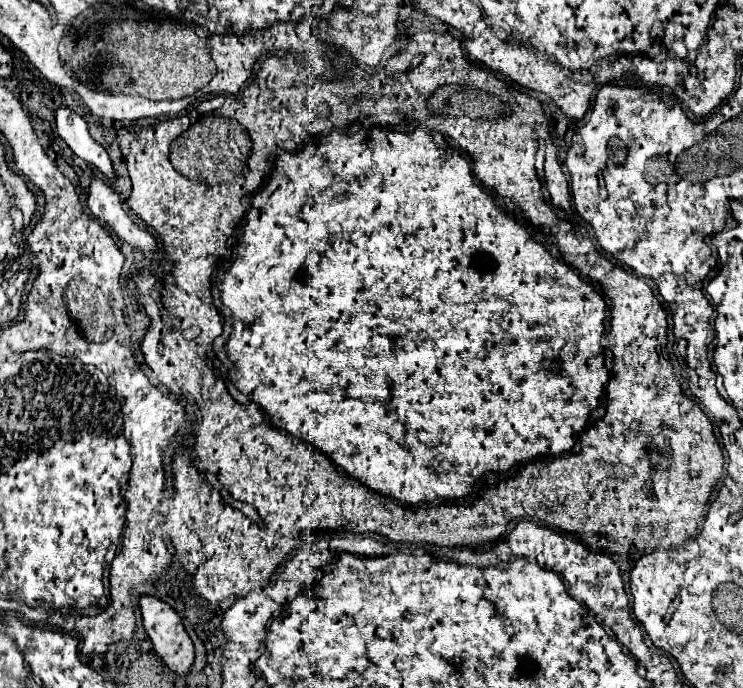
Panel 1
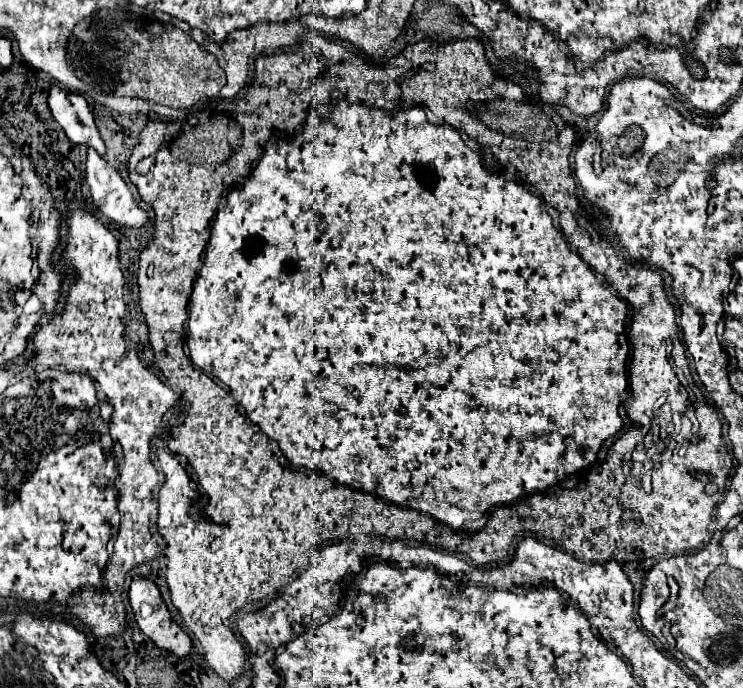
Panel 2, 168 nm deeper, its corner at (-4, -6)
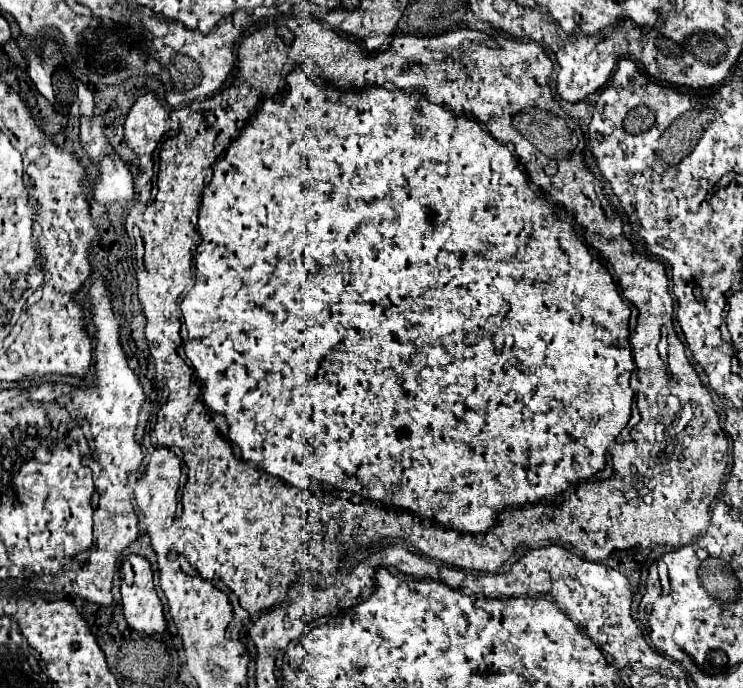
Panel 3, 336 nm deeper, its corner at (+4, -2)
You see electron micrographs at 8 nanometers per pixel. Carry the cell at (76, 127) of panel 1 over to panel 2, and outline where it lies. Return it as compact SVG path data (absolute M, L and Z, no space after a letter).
M52 86L48 90L48 106L54 120L64 128L74 144L92 146L100 156L104 156L104 140L94 124L94 114L80 94Z

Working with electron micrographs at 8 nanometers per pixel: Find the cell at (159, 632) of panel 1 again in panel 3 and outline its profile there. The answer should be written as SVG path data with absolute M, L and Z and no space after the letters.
M130 554L128 560L134 570L134 584L126 586L122 580L122 608L126 622L136 632L162 634L166 630L166 618L154 590L150 562L138 554Z

